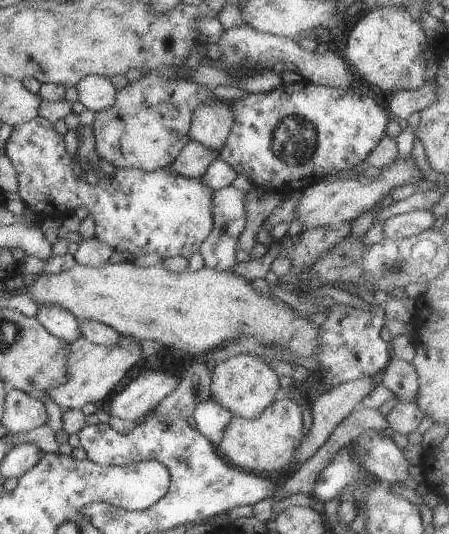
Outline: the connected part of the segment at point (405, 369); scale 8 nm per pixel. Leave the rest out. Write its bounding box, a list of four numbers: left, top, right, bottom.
[379,360,420,402]

